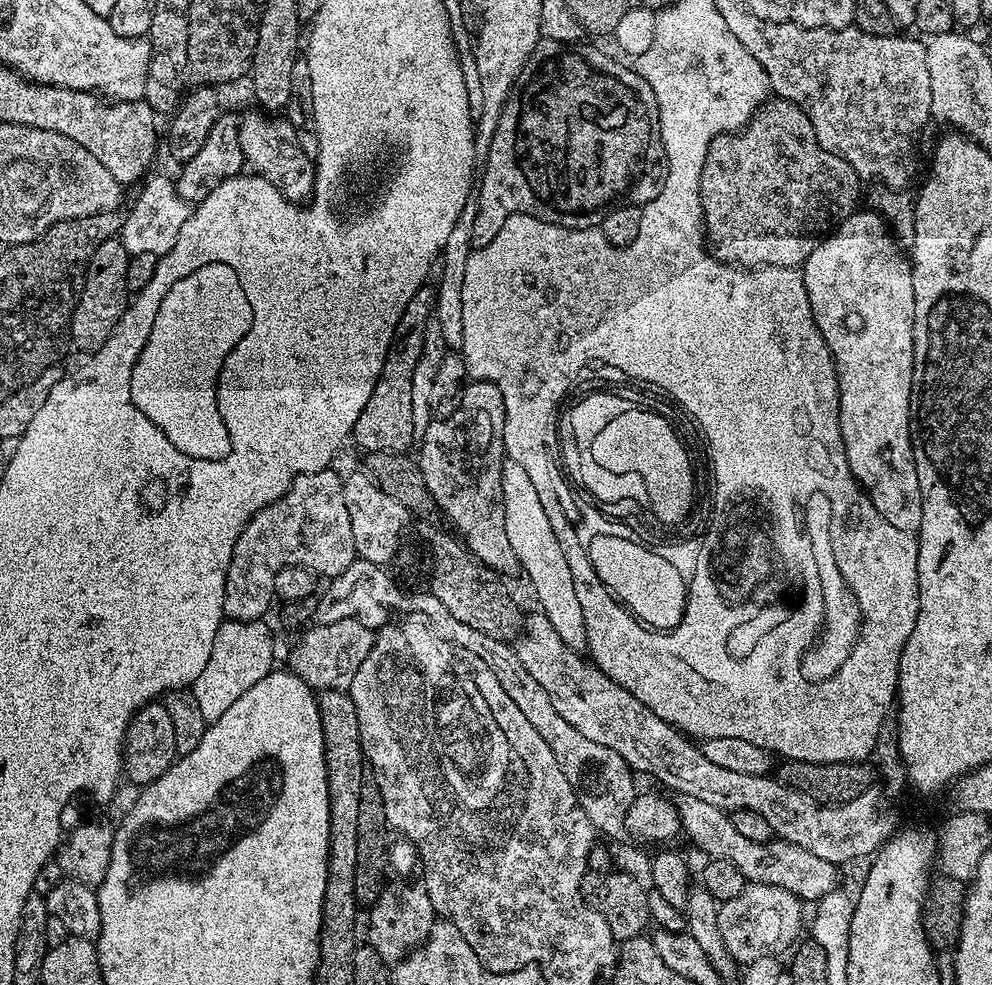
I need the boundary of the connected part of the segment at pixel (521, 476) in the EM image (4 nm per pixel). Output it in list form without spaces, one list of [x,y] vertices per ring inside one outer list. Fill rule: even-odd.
[[[505,459],[502,466],[502,502],[506,514],[506,538],[510,538],[510,547],[514,554],[518,554],[523,575],[528,575],[528,580],[536,591],[539,611],[550,618],[550,626],[566,646],[583,653],[588,646],[586,622],[582,618],[582,606],[578,603],[578,594],[574,590],[574,574],[570,574],[570,562],[566,562],[566,554],[562,554],[554,526],[550,526],[546,510],[542,510],[534,482],[526,475],[526,470],[518,466],[518,462],[510,459]]]

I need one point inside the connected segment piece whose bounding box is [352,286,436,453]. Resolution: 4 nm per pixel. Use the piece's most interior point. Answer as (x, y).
(385, 424)

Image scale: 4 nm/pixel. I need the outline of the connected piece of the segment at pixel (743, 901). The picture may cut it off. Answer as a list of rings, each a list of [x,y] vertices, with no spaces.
[[[745,883],[738,898],[730,898],[719,905],[718,930],[722,930],[722,942],[726,942],[726,950],[732,959],[747,966],[761,954],[780,954],[783,948],[791,949],[801,935],[800,907],[800,897],[782,886]]]

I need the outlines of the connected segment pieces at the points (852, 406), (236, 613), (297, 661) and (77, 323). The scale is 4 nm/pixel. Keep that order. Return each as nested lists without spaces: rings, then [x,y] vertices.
[[[857,210],[844,221],[836,225],[834,231],[825,236],[820,244],[806,258],[802,265],[806,294],[810,298],[810,310],[814,314],[814,322],[830,350],[832,360],[836,363],[836,377],[840,387],[840,429],[846,462],[852,471],[852,477],[859,482],[864,493],[870,498],[874,510],[890,522],[890,526],[898,526],[898,530],[919,533],[922,526],[922,490],[918,486],[918,470],[914,466],[914,450],[912,449],[912,431],[910,430],[910,394],[912,393],[912,367],[914,366],[914,278],[909,257],[900,253],[901,245],[890,231],[882,217],[871,210]]]
[[[331,467],[320,472],[302,474],[292,479],[288,493],[274,503],[267,504],[261,512],[256,512],[236,539],[230,558],[230,566],[224,583],[224,614],[229,620],[264,620],[268,607],[276,596],[274,578],[278,570],[291,564],[309,568],[317,577],[331,578],[342,574],[346,566],[357,560],[354,533],[350,531],[350,510],[346,510],[346,494],[341,473],[332,472]]]
[[[355,619],[329,624],[313,623],[304,634],[305,636],[297,642],[296,649],[289,654],[287,667],[314,690],[351,689],[358,666],[372,649],[373,629],[368,628],[361,620]]]
[[[119,238],[102,242],[102,246],[94,250],[94,258],[90,258],[80,299],[76,301],[76,309],[72,315],[70,333],[71,343],[76,343],[84,354],[96,352],[104,345],[130,303],[130,291],[127,288],[128,260],[126,246]]]

